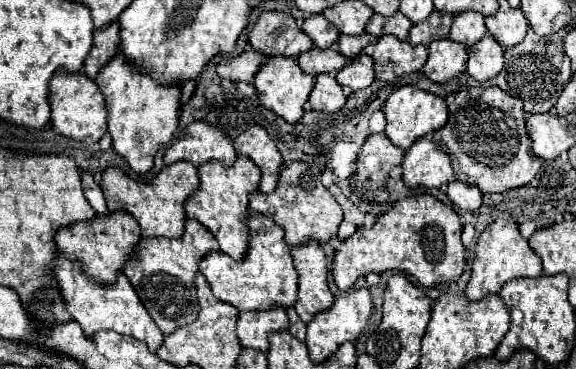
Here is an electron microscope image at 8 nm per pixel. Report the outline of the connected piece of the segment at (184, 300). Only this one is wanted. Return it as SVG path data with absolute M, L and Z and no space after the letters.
M188 218L184 234L180 238L140 238L132 256L124 262L122 272L132 282L142 304L158 324L158 328L168 334L180 326L190 324L198 312L198 300L194 290L194 274L198 272L198 262L210 250L218 250L218 242L210 232L198 224L198 220Z

